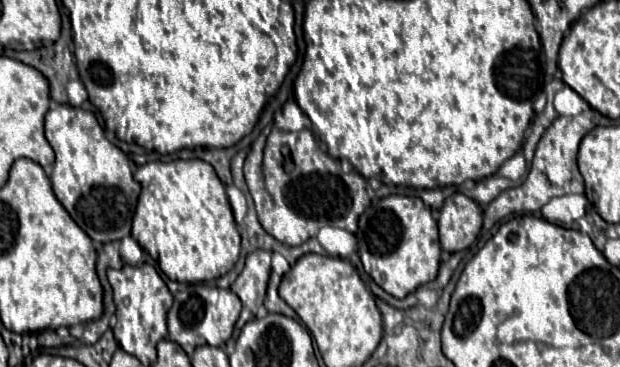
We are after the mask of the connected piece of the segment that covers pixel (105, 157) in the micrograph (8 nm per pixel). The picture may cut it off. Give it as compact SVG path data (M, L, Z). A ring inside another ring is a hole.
M59 104L45 116L45 136L55 150L53 192L77 226L101 244L129 236L141 186L133 180L129 158L115 144L109 144L95 114Z

